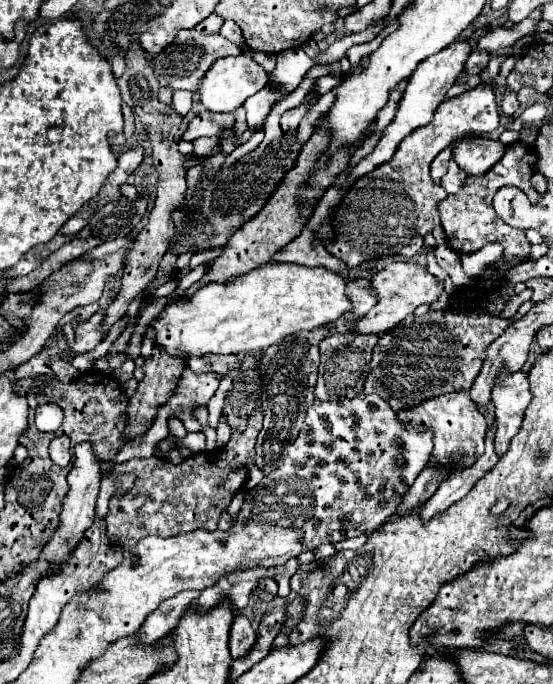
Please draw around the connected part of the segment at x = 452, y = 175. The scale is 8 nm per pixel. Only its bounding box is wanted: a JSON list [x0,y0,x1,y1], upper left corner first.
[442,160,468,194]

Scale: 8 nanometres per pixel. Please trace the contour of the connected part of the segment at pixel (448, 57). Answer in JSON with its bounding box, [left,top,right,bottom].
[344,38,470,188]

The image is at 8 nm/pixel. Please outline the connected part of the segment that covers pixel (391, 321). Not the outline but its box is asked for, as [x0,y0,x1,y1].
[352,262,444,334]

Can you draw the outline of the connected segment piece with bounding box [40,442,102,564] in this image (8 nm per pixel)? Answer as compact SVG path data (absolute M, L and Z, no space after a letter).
M82 442L74 448L74 454L76 454L76 460L74 460L74 466L72 470L68 472L68 484L70 484L70 492L64 500L64 506L62 506L62 514L60 514L60 526L58 526L58 532L54 532L52 540L44 546L40 558L46 558L50 560L52 564L58 564L58 560L66 560L66 556L70 556L70 552L76 548L76 544L80 542L80 538L84 536L84 532L92 526L94 518L96 518L96 498L98 498L98 486L100 486L100 464L102 460L98 458L98 454L94 452L92 448L94 444L92 442Z

